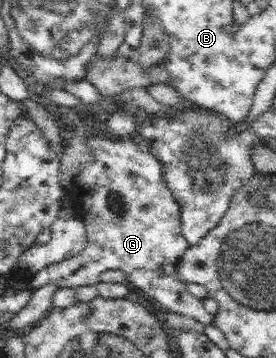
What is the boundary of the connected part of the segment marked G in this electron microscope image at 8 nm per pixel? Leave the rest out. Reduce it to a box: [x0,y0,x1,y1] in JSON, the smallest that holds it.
[29,136,214,329]

